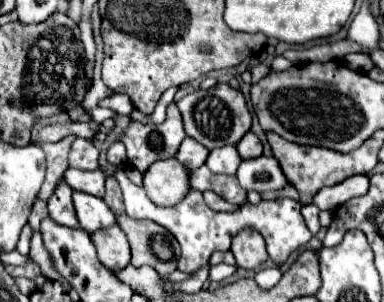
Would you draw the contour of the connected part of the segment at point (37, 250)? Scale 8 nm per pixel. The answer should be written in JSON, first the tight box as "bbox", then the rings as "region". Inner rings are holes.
{"bbox":[30,232,66,284],"region":[[[34,232],[34,236],[32,236],[32,242],[30,242],[30,258],[36,260],[36,262],[40,264],[42,274],[44,274],[46,278],[50,278],[50,280],[58,280],[58,282],[66,284],[66,280],[60,278],[58,272],[52,268],[52,258],[50,258],[48,250],[46,250],[44,244],[42,244],[42,236],[40,236],[40,232]]]}

